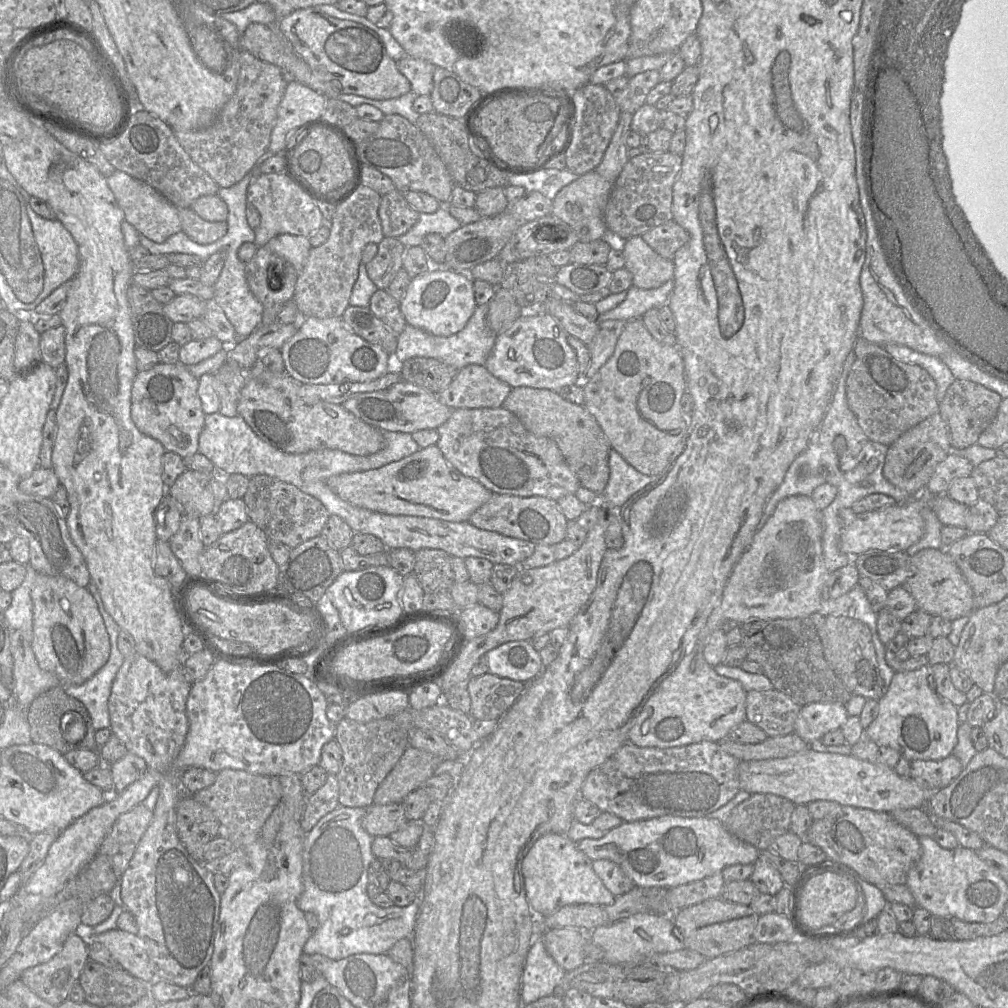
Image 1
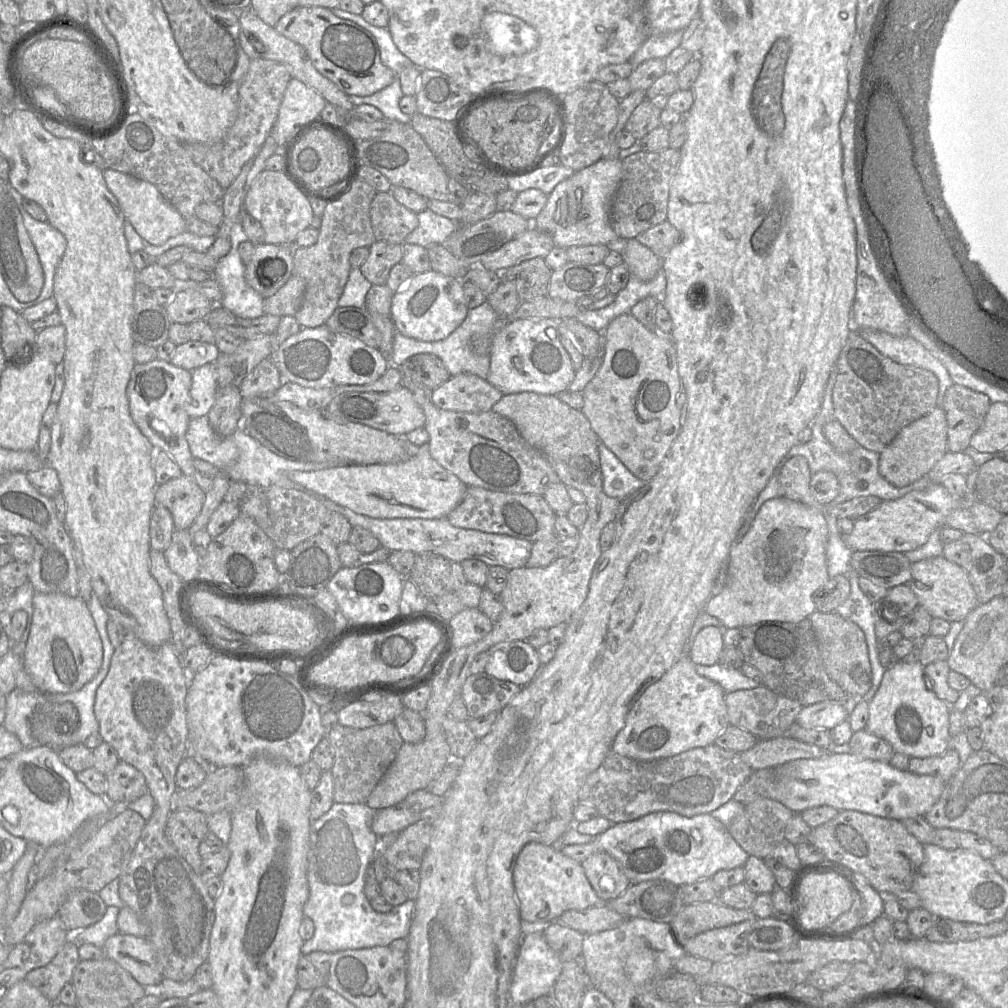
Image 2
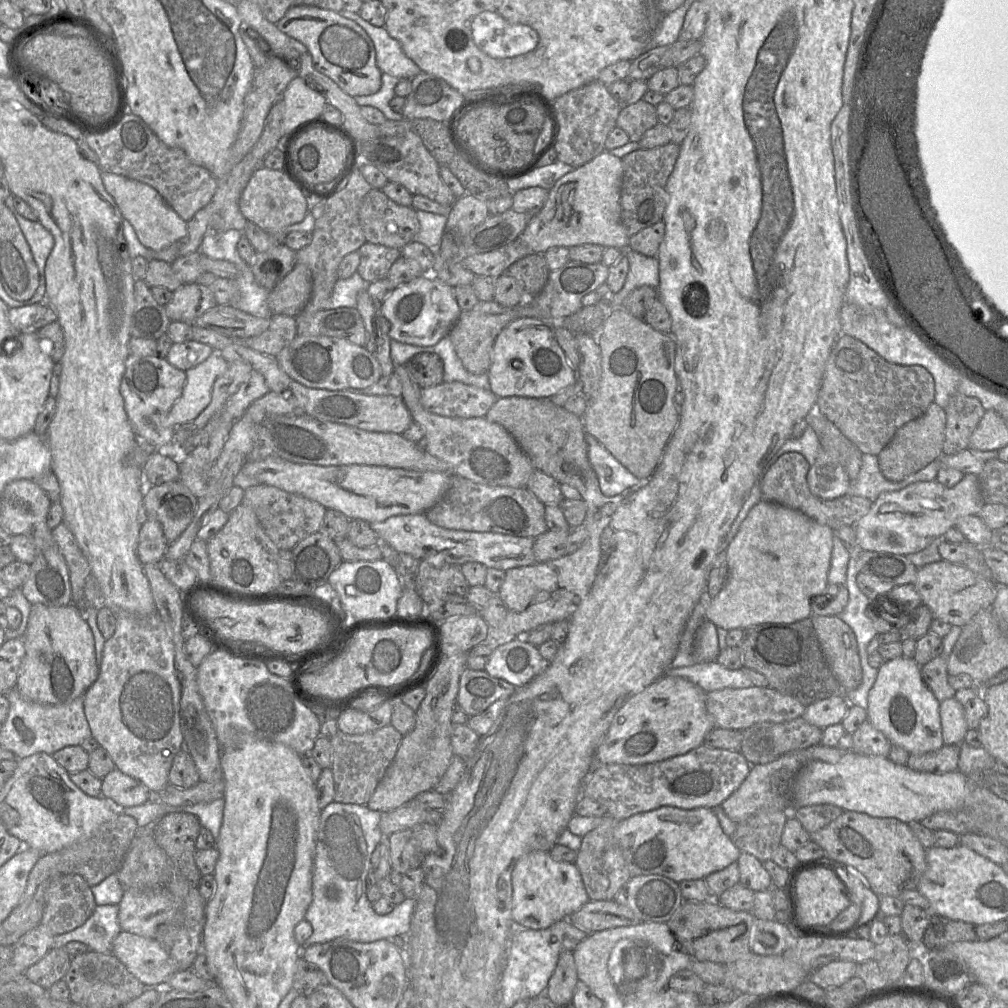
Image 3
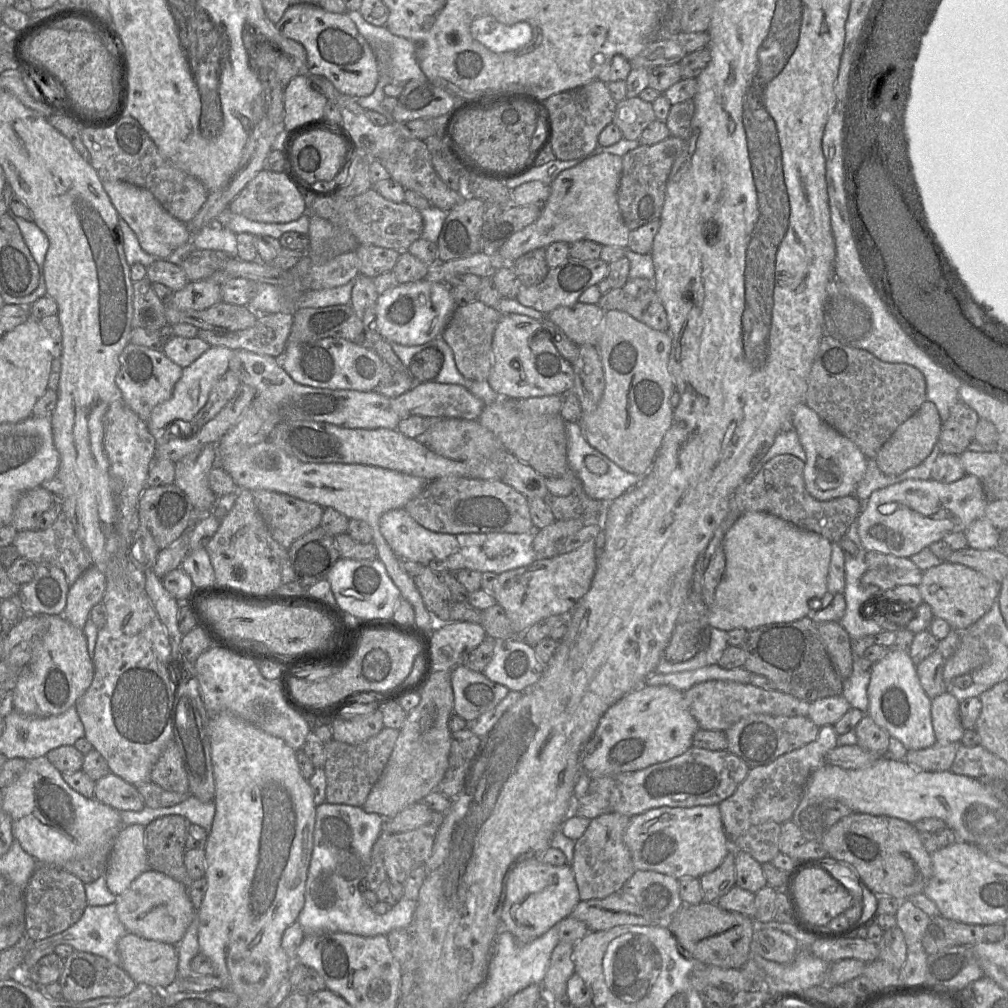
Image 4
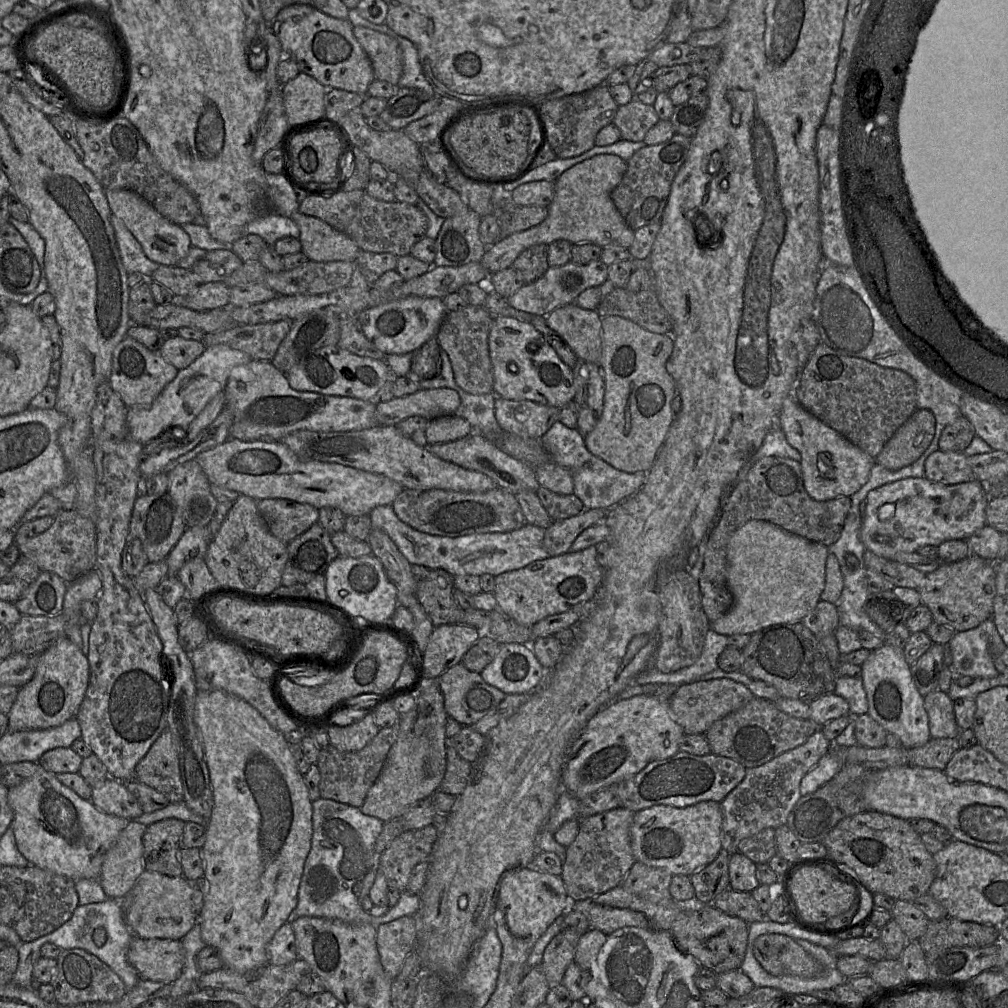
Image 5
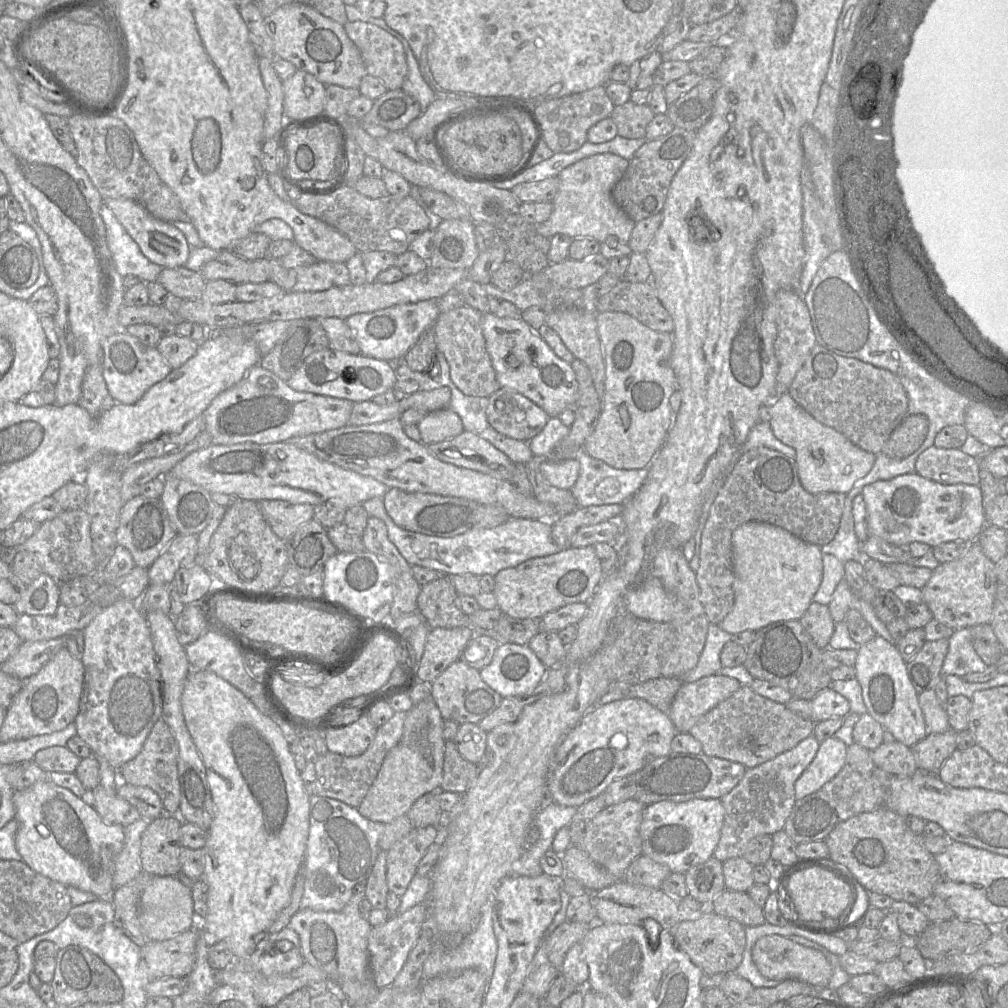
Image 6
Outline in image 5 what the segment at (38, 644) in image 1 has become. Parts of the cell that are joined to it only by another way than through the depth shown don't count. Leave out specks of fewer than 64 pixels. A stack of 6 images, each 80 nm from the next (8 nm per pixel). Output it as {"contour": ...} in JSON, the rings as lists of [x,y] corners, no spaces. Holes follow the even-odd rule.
{"contour":[[[66,636],[59,637],[39,655],[33,678],[19,688],[7,715],[9,730],[48,729],[74,718],[85,696],[89,677],[89,662],[81,647],[72,643]]]}

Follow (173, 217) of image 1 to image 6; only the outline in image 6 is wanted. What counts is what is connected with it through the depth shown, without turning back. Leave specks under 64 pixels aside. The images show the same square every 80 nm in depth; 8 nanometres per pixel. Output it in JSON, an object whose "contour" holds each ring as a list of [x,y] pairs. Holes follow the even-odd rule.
{"contour":[[[104,199],[104,204],[112,210],[143,255],[152,263],[163,268],[184,266],[189,257],[190,245],[184,234],[172,223],[155,218],[143,206],[129,199]]]}

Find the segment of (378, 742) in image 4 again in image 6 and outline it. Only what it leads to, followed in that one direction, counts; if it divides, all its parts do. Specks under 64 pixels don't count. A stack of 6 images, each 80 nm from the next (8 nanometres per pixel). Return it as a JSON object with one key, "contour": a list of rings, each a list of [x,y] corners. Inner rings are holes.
{"contour":[[[395,712],[394,715],[385,724],[377,727],[374,740],[365,750],[365,752],[359,756],[349,757],[328,751],[324,756],[317,757],[314,760],[316,771],[316,778],[314,781],[314,795],[333,798],[342,801],[347,805],[358,808],[362,803],[365,795],[367,794],[369,788],[376,779],[386,754],[400,741],[406,715],[407,712]]]}

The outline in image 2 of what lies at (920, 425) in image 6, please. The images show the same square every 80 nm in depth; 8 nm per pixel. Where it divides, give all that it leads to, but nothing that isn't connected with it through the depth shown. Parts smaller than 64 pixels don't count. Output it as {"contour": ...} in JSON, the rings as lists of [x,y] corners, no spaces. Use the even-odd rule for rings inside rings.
{"contour":[[[936,406],[902,428],[892,442],[879,453],[879,473],[892,485],[905,487],[928,474],[947,452],[946,415],[942,407]]]}

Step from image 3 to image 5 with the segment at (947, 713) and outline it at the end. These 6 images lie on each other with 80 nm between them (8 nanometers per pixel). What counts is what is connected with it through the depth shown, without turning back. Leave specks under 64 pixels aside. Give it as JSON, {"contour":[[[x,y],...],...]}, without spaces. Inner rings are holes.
{"contour":[[[940,690],[924,696],[924,708],[932,738],[958,738],[961,730],[956,723],[953,706],[954,700]]]}

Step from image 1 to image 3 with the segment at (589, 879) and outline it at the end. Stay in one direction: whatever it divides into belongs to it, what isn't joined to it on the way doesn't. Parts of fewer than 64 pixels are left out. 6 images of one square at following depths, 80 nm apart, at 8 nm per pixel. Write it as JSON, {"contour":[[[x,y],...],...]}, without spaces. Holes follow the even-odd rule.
{"contour":[[[534,851],[522,856],[512,874],[512,920],[526,929],[541,930],[568,919],[590,901],[575,863],[555,861],[546,851]]]}

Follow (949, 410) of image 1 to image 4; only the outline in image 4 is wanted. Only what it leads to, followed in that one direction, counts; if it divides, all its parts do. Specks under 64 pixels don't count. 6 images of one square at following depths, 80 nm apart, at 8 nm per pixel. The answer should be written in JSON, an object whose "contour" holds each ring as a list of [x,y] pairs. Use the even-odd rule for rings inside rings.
{"contour":[[[961,401],[950,409],[949,417],[942,424],[939,447],[943,454],[960,455],[974,440],[979,421],[978,414]]]}

